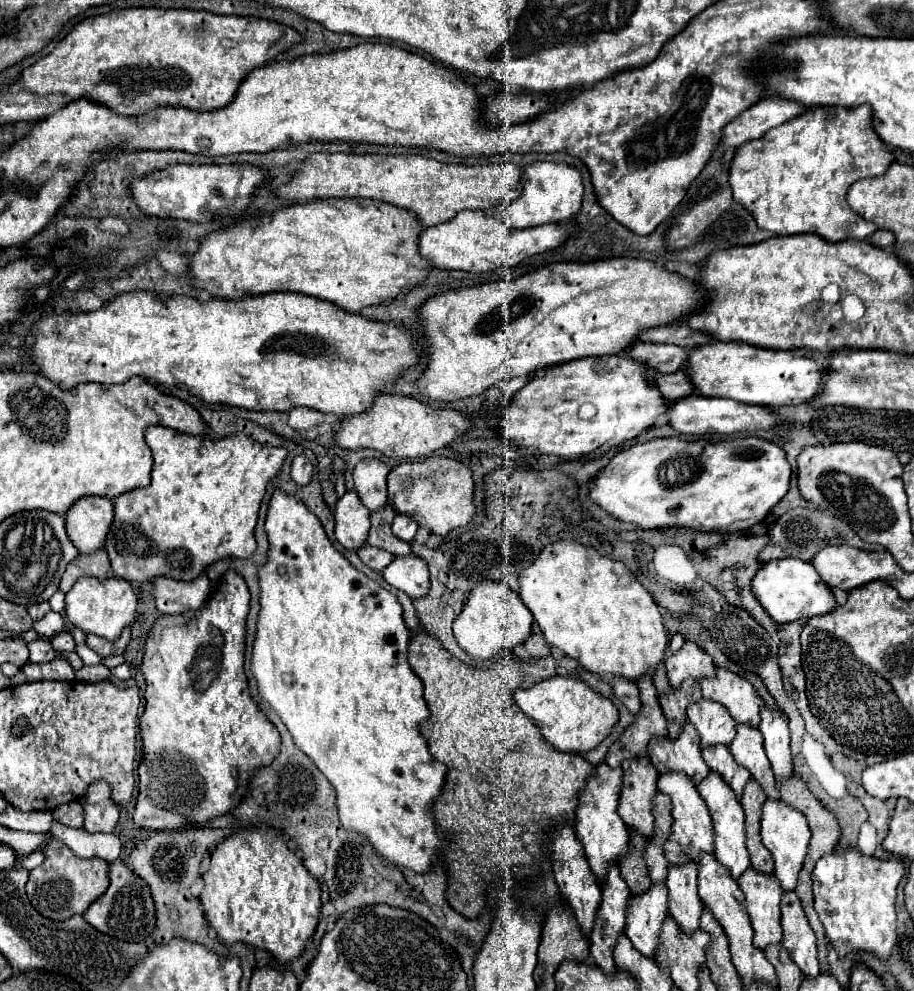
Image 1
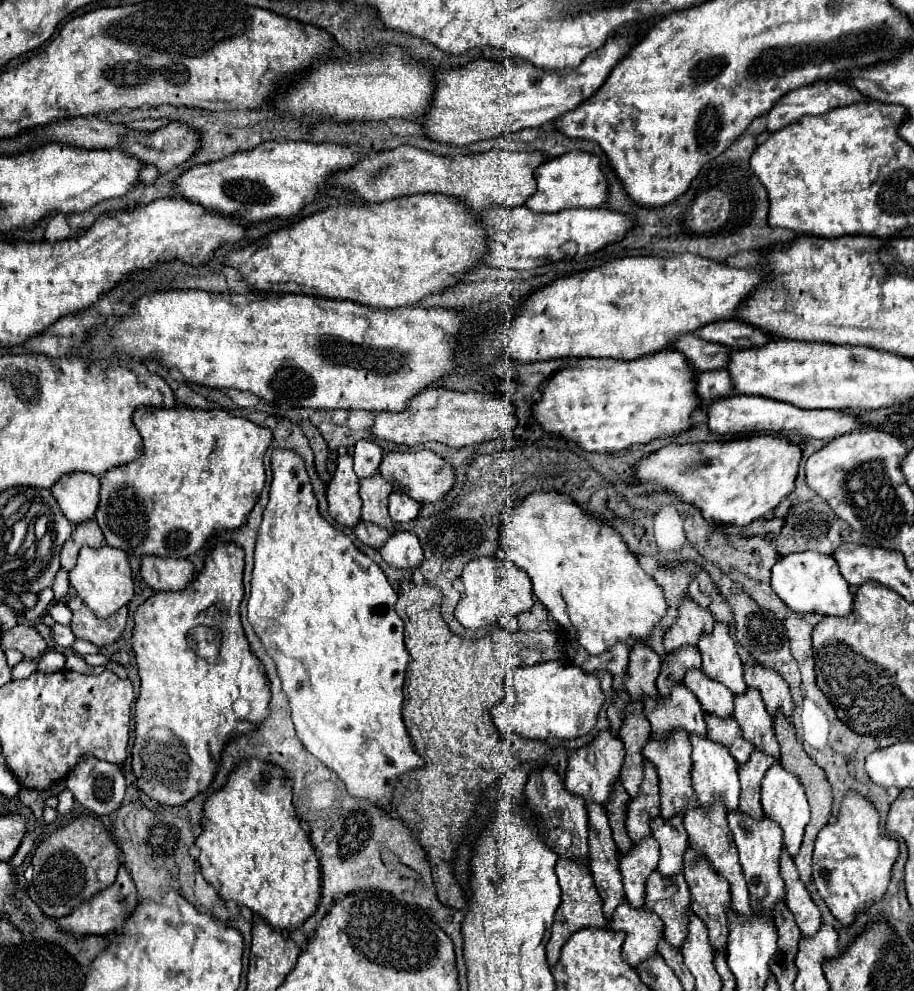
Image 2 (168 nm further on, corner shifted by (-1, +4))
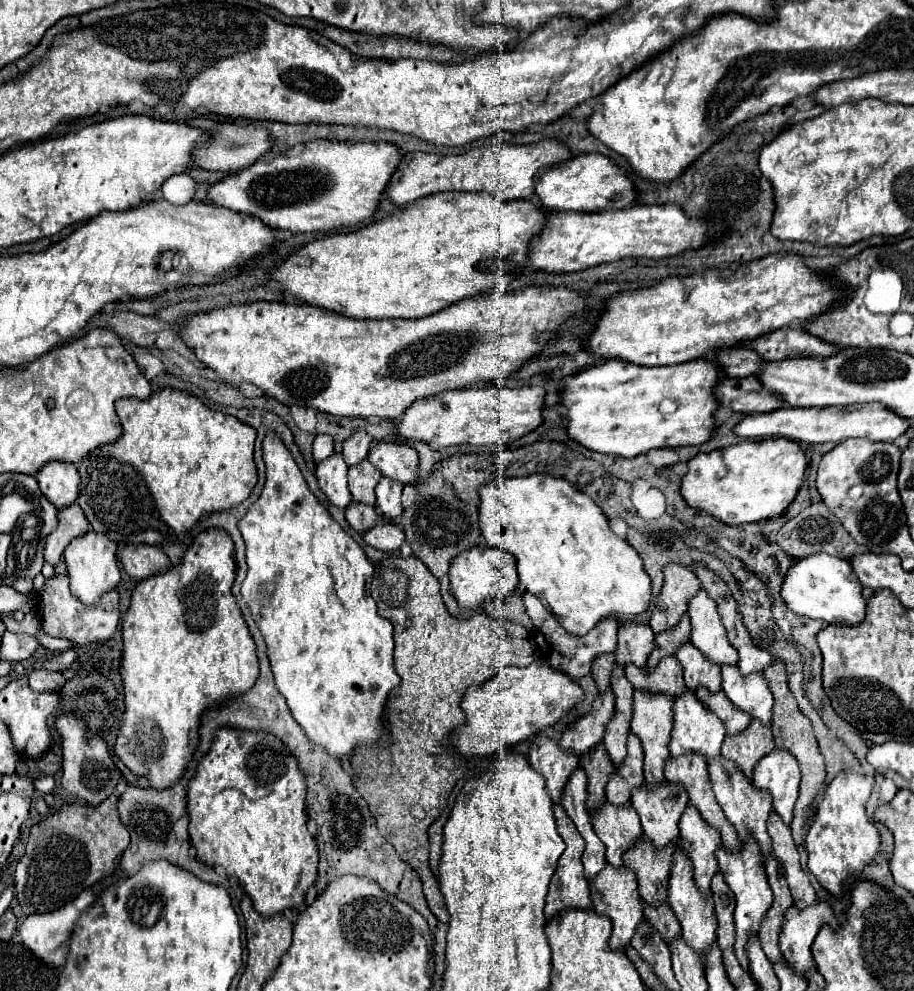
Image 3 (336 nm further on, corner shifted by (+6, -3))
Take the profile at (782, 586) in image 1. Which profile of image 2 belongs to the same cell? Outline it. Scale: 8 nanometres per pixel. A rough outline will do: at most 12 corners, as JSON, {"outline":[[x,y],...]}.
{"outline":[[828,554],[782,556],[772,588],[798,614],[848,616],[850,584]]}

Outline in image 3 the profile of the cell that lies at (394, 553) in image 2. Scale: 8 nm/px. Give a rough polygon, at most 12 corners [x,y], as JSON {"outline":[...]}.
{"outline":[[377,523],[363,535],[373,549],[395,553],[405,541],[401,527]]}

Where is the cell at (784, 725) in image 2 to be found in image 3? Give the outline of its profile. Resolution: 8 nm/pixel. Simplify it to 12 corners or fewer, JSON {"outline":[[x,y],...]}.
{"outline":[[785,665],[765,671],[773,693],[773,739],[801,769],[791,825],[803,845],[807,811],[825,783],[825,763],[809,719],[797,709]]}

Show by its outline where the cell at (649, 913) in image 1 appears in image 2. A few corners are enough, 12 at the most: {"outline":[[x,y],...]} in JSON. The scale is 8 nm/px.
{"outline":[[652,836],[618,856],[626,900],[644,904],[644,884],[658,868]]}

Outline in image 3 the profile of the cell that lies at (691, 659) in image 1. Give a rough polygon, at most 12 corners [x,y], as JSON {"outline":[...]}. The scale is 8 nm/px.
{"outline":[[683,565],[663,569],[665,585],[655,601],[651,629],[677,627],[689,599],[701,589]]}

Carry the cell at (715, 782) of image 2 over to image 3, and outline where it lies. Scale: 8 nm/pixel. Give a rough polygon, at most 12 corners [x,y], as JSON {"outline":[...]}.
{"outline":[[695,693],[675,699],[673,759],[721,757],[725,729],[697,705]]}

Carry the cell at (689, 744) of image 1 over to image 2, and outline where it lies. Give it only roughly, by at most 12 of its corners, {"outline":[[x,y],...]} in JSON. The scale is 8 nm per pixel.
{"outline":[[682,682],[668,698],[644,696],[658,738],[706,734],[700,702]]}

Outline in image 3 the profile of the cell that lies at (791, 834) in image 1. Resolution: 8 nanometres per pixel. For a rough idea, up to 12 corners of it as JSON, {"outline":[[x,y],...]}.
{"outline":[[773,749],[757,763],[753,785],[771,795],[791,825],[799,799],[797,761]]}

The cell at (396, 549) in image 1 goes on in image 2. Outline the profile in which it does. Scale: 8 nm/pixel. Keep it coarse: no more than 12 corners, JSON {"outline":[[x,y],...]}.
{"outline":[[380,472],[360,478],[362,518],[392,526],[388,496],[392,484]]}

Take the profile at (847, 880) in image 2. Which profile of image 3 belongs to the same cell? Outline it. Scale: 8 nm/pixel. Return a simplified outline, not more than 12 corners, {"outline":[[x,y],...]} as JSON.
{"outline":[[873,777],[827,787],[805,839],[809,871],[837,899],[881,847],[865,815]]}

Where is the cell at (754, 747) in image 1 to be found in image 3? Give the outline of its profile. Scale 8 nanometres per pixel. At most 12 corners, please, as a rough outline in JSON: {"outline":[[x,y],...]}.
{"outline":[[721,669],[721,691],[761,725],[769,725],[773,695],[765,677]]}

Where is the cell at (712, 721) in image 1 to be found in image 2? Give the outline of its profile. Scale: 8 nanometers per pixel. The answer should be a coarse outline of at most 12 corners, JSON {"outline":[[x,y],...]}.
{"outline":[[688,670],[684,684],[704,712],[728,718],[734,696],[702,670]]}

